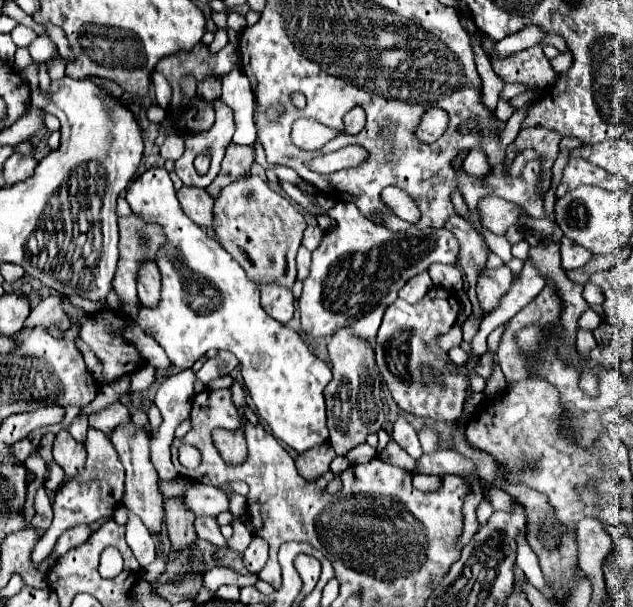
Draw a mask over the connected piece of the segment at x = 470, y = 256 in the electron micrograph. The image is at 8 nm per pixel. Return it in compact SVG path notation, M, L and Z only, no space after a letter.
M452 215L446 223L444 223L444 229L448 229L460 243L460 267L464 271L464 277L468 281L468 293L472 291L474 295L474 287L476 287L476 277L480 275L480 271L484 269L484 261L486 261L486 253L488 253L488 245L482 241L482 237L476 233L476 229L472 229L460 215Z

